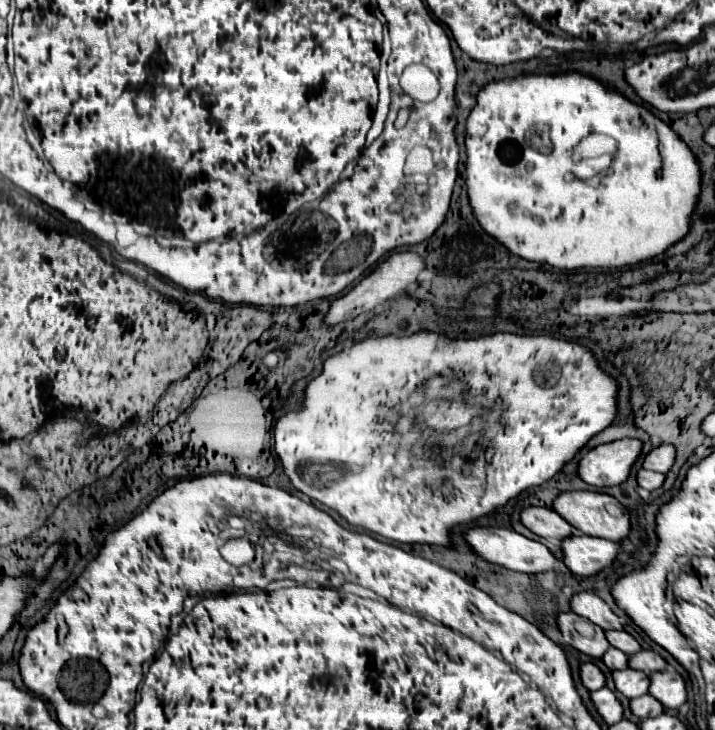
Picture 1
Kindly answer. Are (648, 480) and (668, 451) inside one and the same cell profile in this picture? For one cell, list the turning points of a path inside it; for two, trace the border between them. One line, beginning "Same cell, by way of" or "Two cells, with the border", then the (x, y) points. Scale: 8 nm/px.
Two cells, with the border (643, 468), (650, 471), (657, 471), (658, 473), (665, 474)

